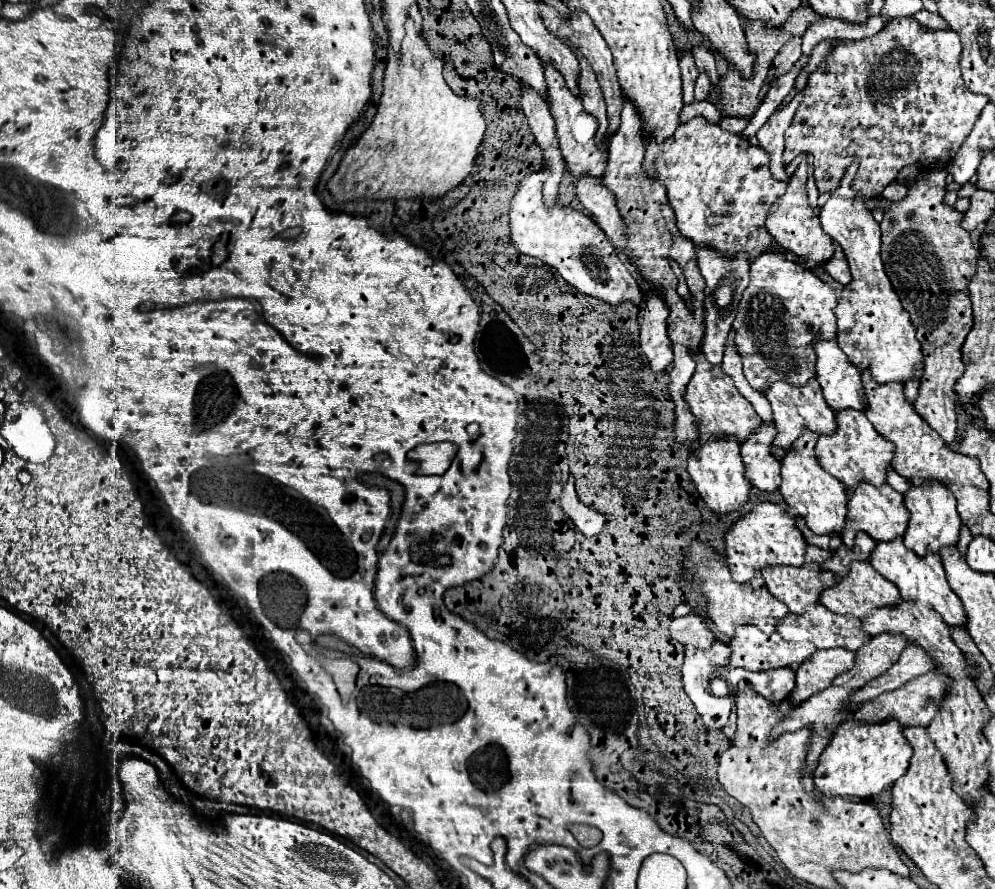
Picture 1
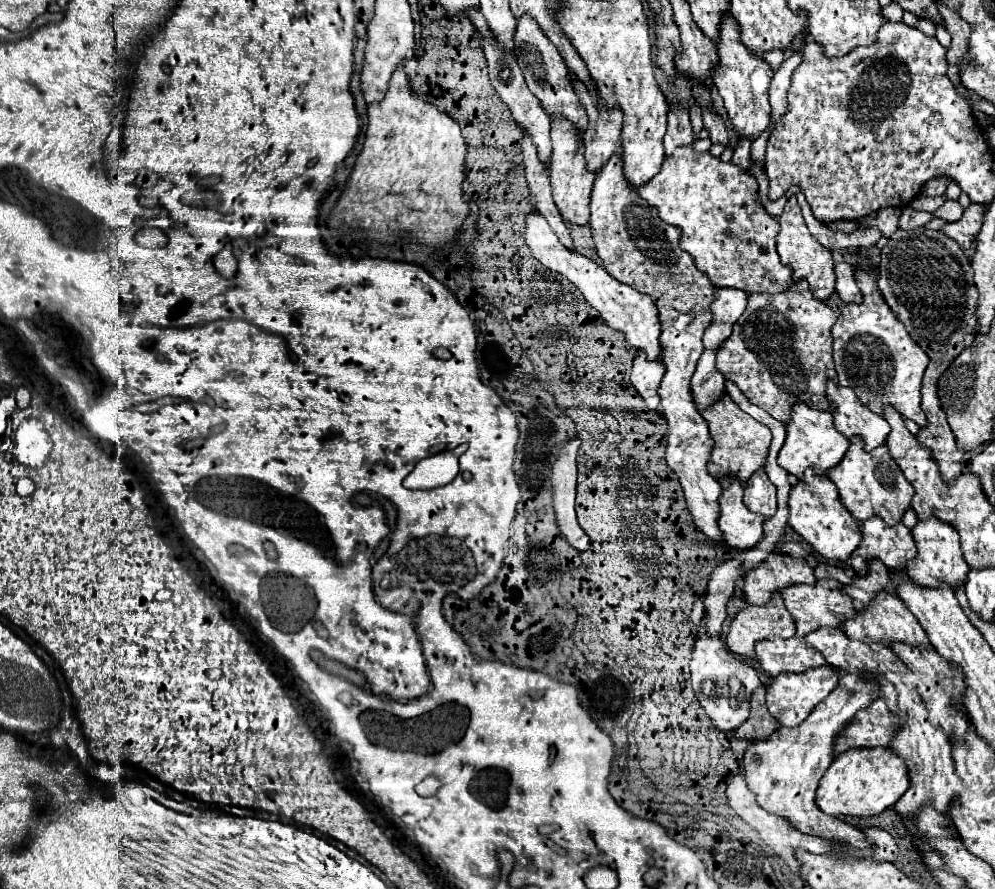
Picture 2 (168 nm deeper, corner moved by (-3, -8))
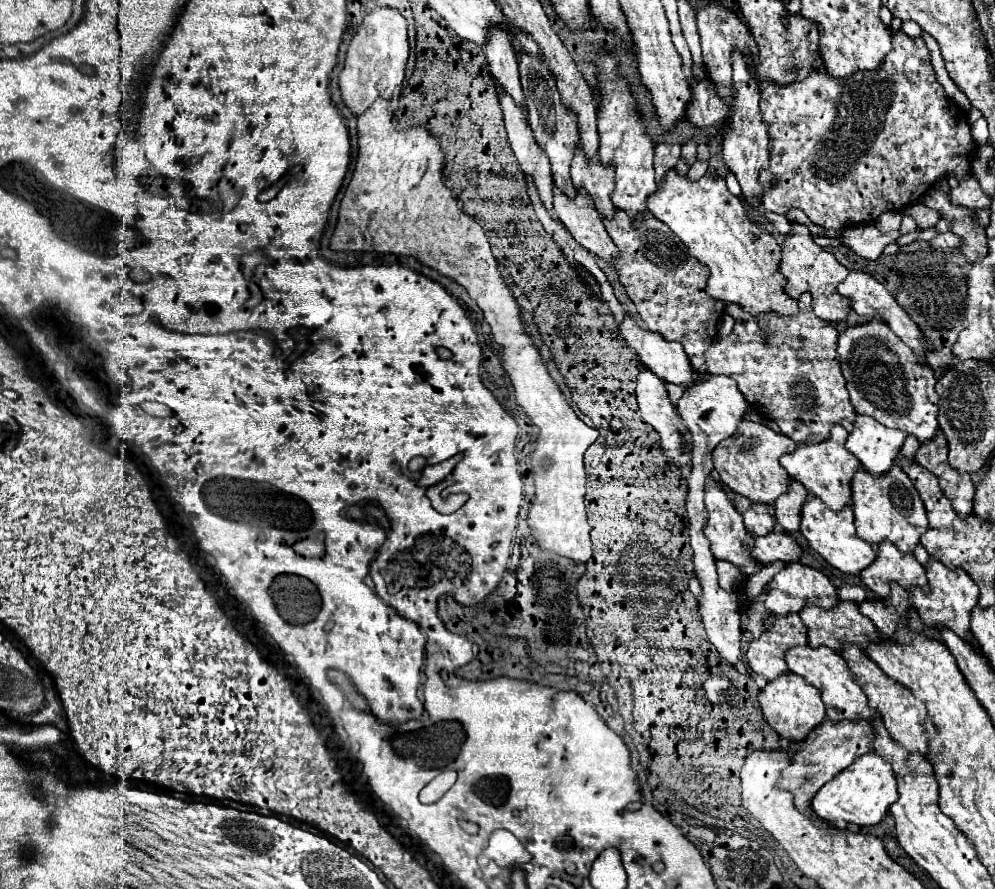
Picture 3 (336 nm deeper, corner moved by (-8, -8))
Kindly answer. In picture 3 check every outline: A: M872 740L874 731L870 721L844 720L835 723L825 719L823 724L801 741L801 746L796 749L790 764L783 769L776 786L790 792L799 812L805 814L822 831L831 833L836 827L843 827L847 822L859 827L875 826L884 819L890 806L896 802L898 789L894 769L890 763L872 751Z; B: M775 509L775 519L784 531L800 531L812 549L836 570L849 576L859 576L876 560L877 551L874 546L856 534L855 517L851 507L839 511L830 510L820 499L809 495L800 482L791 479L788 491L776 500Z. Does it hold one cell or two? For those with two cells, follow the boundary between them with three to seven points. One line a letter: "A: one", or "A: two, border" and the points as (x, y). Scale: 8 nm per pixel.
A: two, border (871, 751), (860, 755), (834, 775), (810, 801), (810, 808), (815, 814), (836, 826)
B: two, border (809, 495), (800, 511), (799, 530)

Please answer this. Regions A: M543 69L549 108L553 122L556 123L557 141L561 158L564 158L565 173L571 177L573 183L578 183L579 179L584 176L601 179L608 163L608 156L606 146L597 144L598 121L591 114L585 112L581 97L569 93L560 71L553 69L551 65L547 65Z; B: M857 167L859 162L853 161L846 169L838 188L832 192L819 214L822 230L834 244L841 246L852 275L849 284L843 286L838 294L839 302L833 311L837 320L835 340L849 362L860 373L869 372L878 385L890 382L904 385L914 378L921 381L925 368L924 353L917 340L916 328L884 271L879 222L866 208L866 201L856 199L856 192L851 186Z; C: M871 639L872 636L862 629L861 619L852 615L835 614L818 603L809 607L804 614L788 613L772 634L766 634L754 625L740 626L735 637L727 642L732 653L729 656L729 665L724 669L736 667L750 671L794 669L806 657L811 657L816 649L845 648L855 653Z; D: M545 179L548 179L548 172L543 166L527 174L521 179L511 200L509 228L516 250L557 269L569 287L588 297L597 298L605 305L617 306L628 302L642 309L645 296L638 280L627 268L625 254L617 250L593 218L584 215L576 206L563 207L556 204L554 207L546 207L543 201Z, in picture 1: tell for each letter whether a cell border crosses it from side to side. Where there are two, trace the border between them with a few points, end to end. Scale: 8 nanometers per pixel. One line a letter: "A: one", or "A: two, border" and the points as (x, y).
A: one
B: one
C: two, border (775, 632), (791, 641), (810, 641), (817, 648)
D: one

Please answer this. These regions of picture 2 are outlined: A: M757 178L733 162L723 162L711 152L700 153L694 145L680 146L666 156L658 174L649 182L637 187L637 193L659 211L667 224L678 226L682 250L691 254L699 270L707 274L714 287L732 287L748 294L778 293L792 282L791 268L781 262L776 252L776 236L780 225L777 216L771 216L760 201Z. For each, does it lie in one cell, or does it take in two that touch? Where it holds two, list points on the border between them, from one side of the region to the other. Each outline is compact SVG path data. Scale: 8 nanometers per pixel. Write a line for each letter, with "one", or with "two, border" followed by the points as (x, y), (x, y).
A: one

